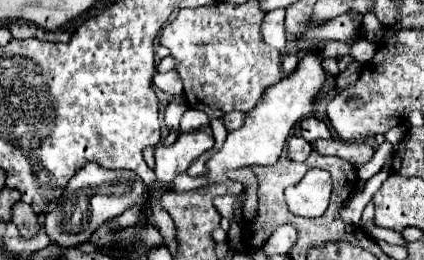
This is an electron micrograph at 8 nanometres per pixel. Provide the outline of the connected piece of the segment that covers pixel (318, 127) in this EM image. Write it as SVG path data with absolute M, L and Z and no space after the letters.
M307 118L303 120L301 124L301 132L303 132L303 138L307 142L313 142L313 140L319 140L319 138L331 138L331 132L327 128L327 124L323 120L315 120L315 118Z

